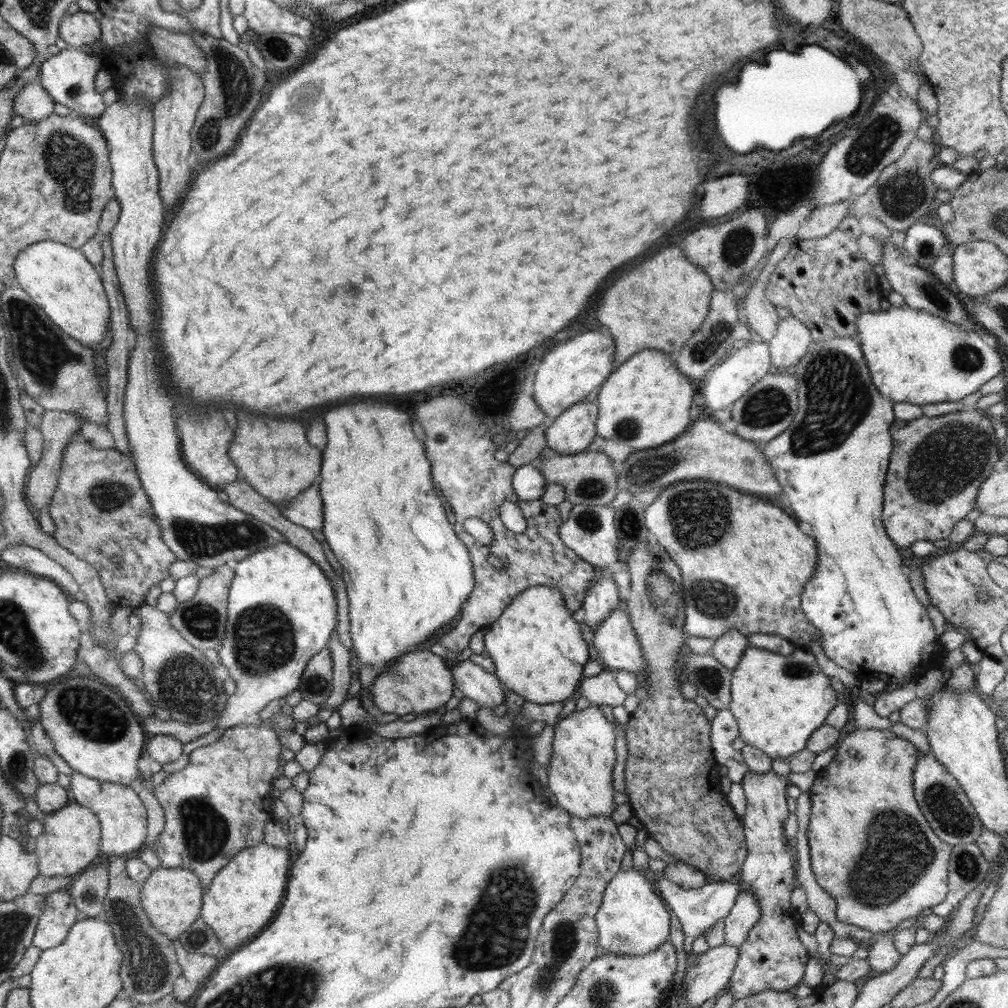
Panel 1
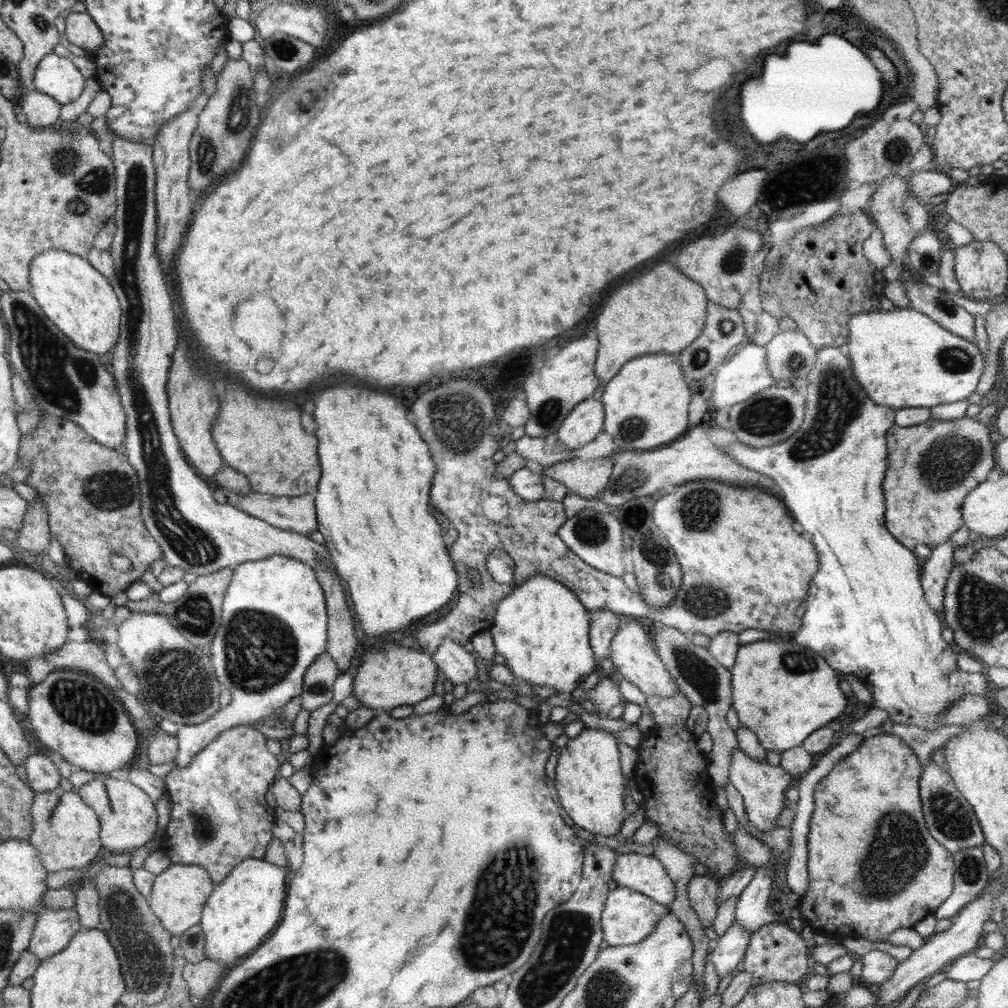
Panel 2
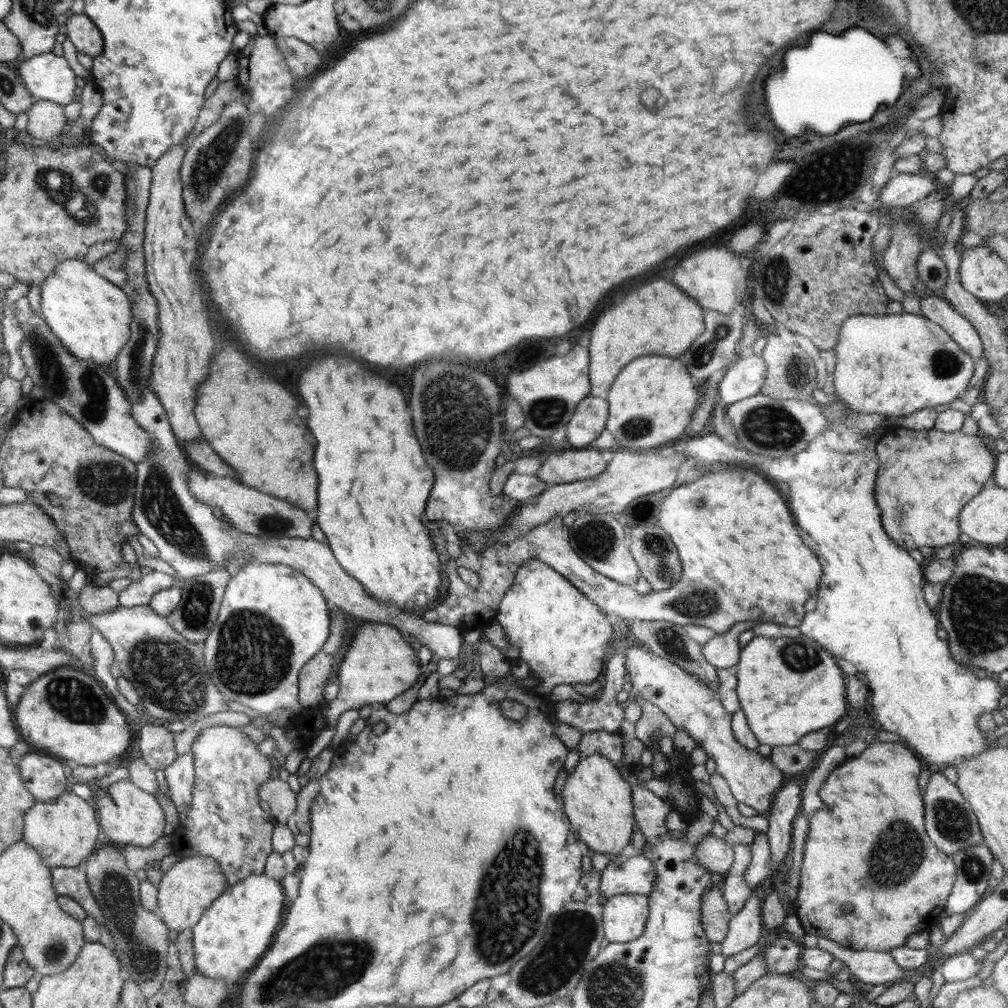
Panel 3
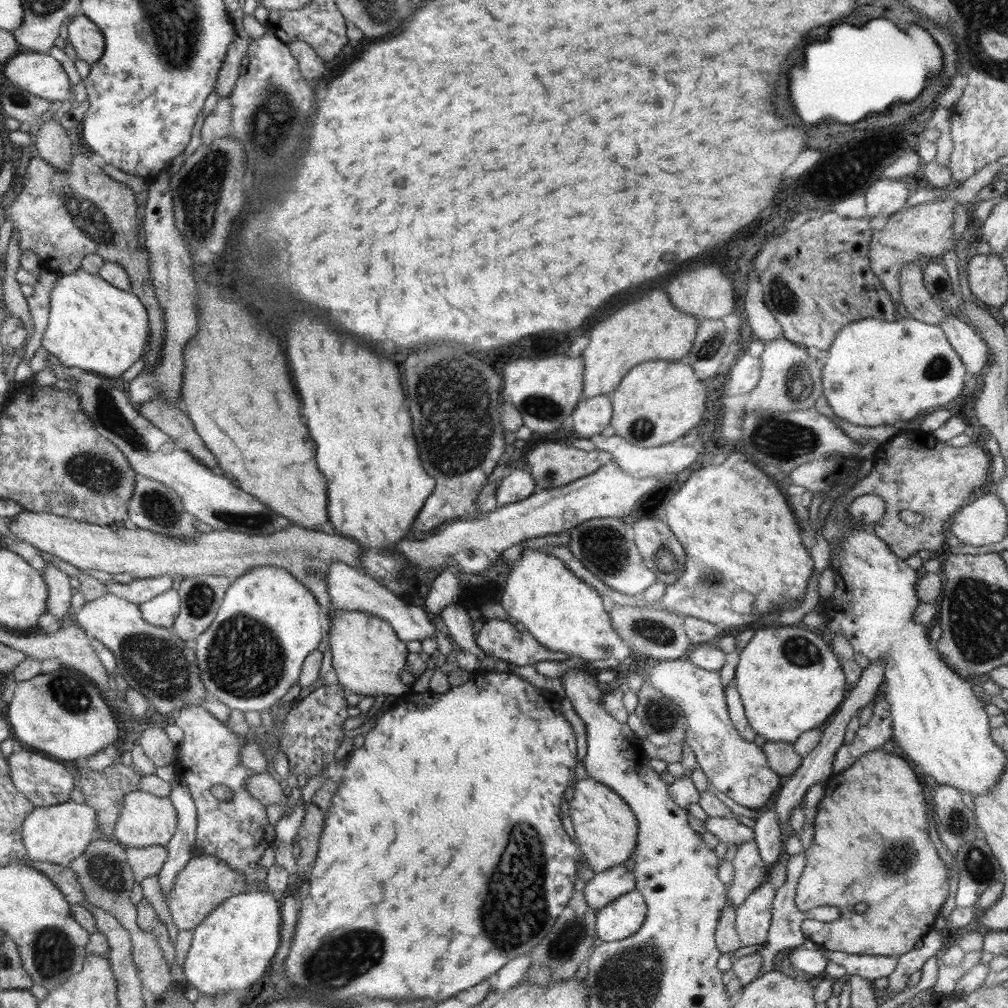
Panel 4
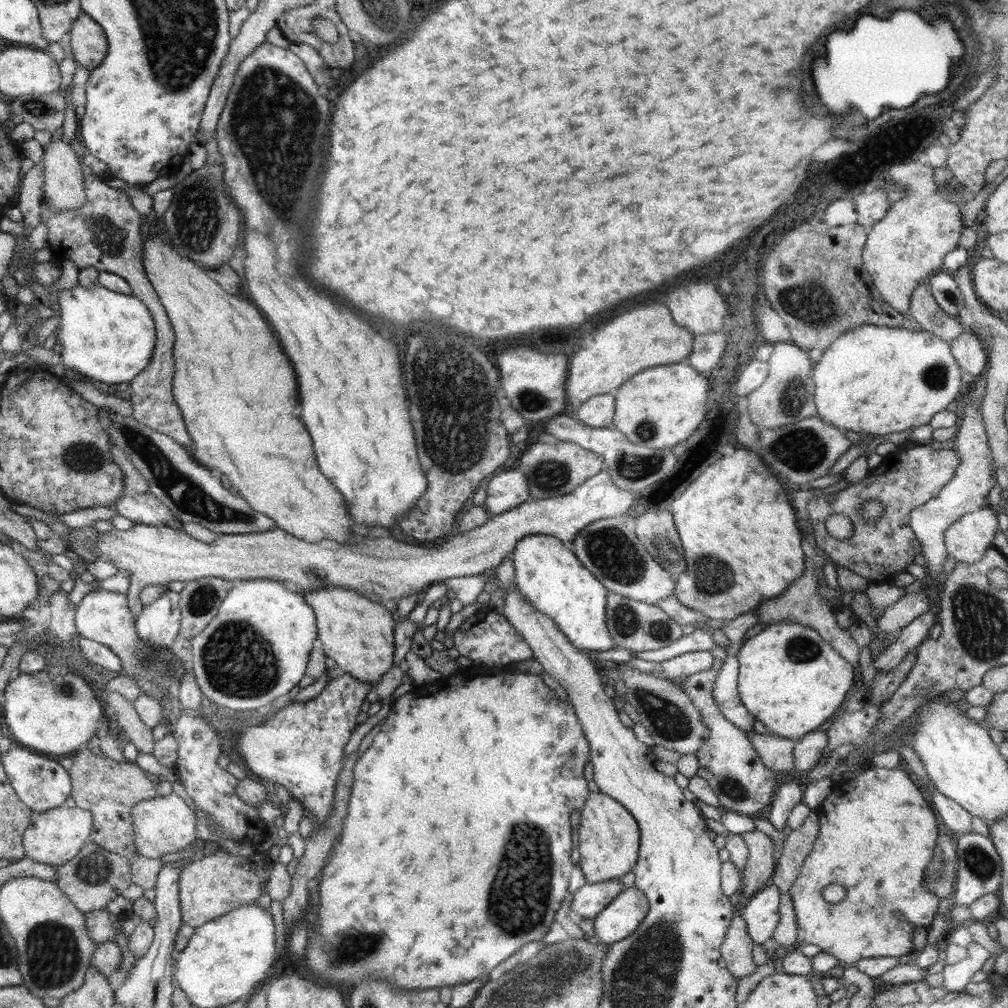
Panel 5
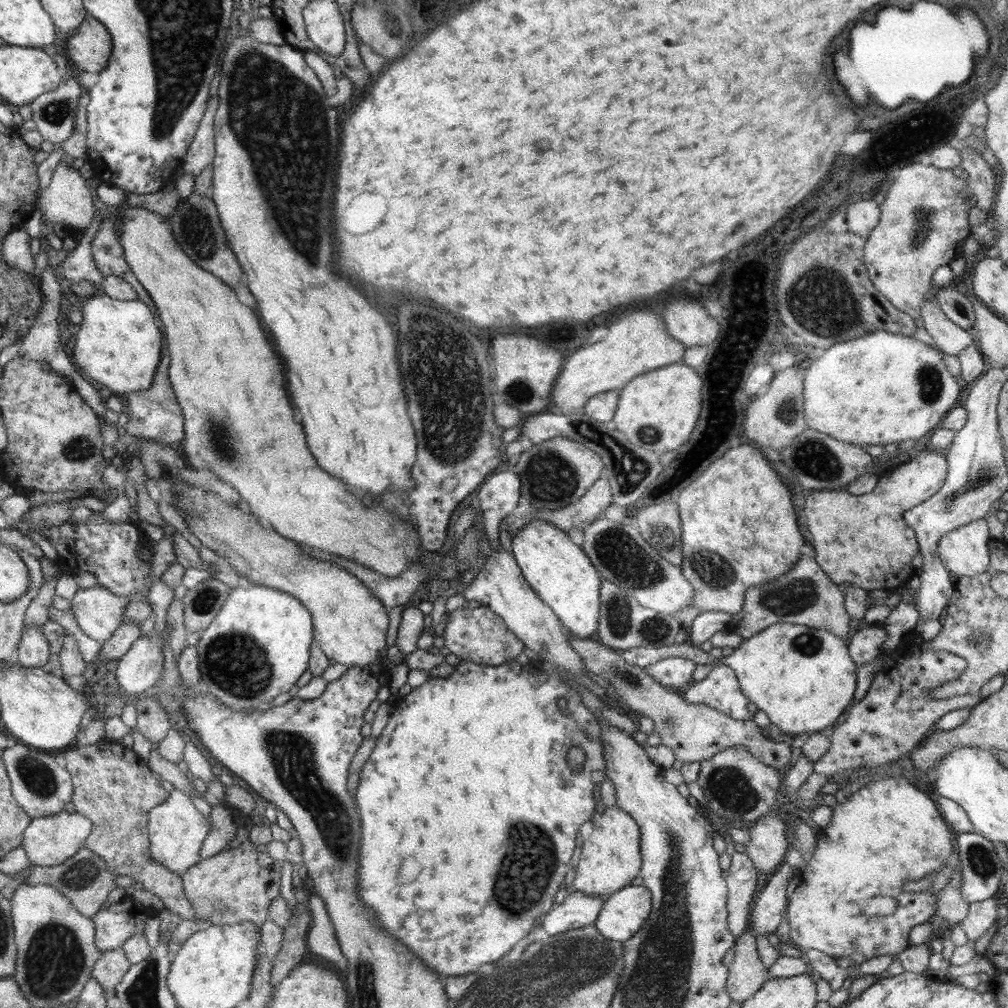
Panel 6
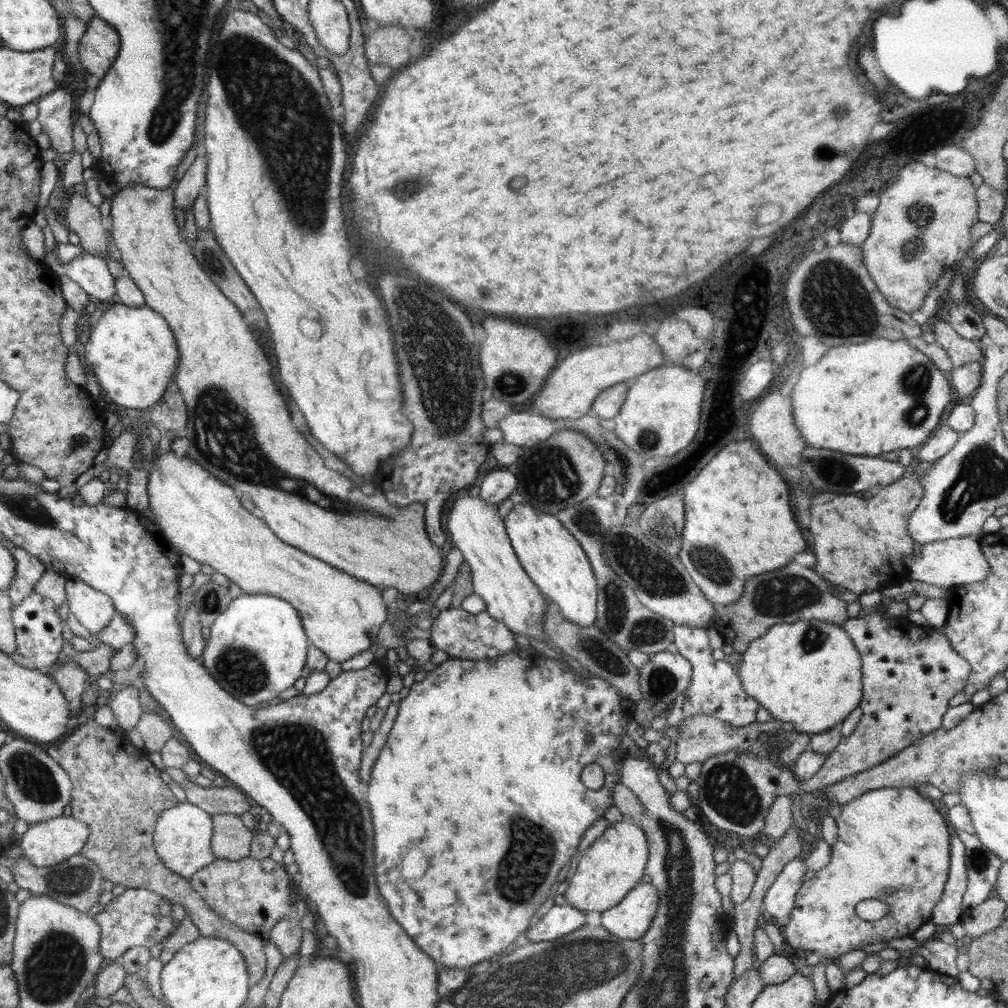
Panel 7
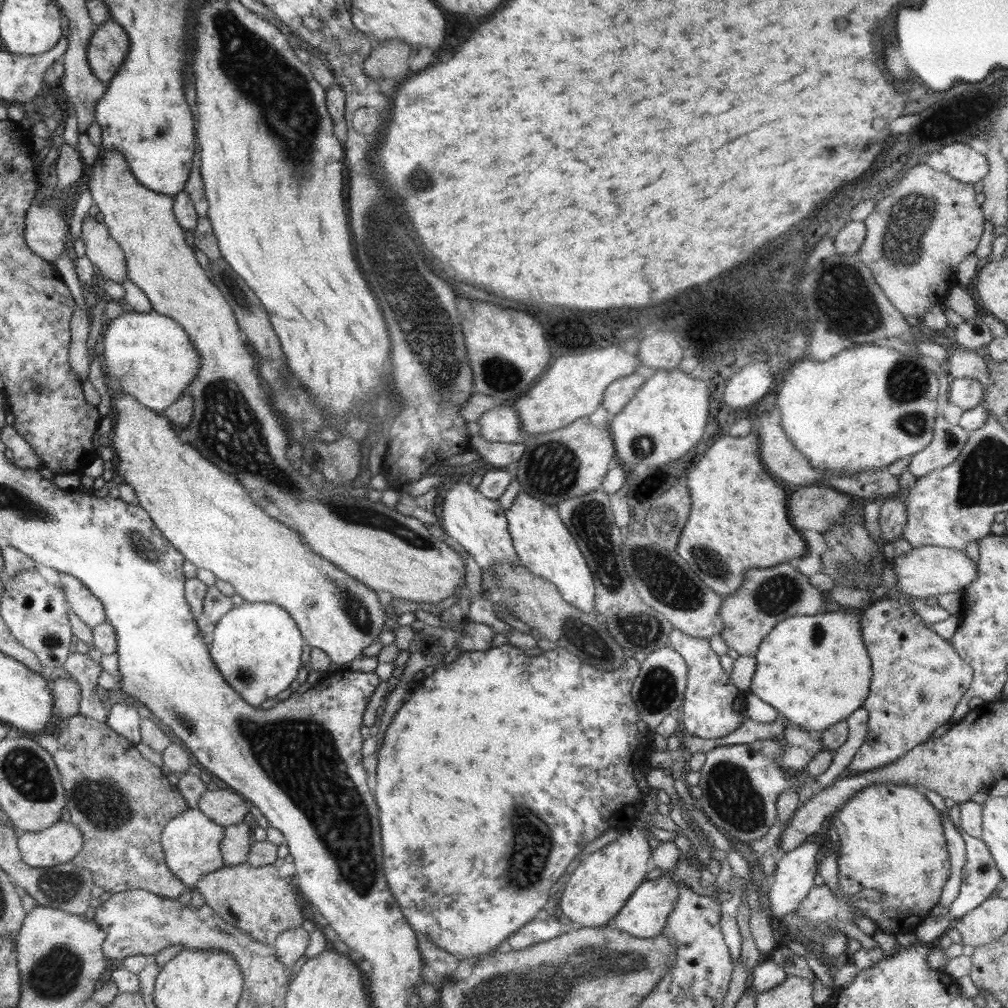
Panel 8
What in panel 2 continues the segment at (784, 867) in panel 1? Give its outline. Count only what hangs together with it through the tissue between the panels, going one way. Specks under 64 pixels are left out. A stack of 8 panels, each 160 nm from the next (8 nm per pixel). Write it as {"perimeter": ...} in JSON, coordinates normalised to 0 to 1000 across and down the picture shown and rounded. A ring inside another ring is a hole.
{"perimeter":[[[729,744],[726,746],[723,761],[723,775],[738,792],[738,801],[742,817],[746,817],[753,823],[761,824],[771,821],[769,813],[774,807],[782,800],[780,784],[784,780],[786,769],[780,767],[774,760],[764,760],[750,756],[742,752],[738,746]],[[767,915],[745,926],[735,961],[745,966],[746,978],[776,973],[789,975],[804,964],[804,938],[782,917]]]}

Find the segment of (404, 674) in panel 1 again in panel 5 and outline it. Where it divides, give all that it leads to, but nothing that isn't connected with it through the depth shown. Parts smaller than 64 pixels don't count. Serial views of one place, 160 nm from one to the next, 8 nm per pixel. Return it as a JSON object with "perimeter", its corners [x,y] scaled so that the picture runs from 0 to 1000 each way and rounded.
{"perimeter":[[[323,582],[301,589],[311,603],[315,633],[319,636],[322,651],[340,663],[343,669],[361,677],[375,679],[379,670],[390,662],[392,646],[392,618],[390,603],[374,598],[365,592],[337,582]]]}

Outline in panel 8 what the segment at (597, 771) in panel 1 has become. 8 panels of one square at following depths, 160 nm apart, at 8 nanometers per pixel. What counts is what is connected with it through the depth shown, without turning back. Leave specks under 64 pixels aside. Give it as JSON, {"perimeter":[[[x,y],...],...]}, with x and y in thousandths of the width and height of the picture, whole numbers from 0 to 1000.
{"perimeter":[[[630,819],[616,823],[616,828],[589,846],[583,847],[565,867],[556,891],[554,907],[563,909],[570,920],[599,921],[605,918],[627,886],[642,871],[648,842],[639,824]]]}

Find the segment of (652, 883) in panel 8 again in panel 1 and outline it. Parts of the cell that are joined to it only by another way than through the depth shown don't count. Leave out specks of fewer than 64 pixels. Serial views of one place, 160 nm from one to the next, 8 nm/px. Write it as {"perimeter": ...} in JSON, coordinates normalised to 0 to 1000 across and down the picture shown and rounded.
{"perimeter":[[[628,860],[621,865],[615,863],[602,877],[598,894],[590,907],[593,920],[593,937],[607,947],[638,947],[651,942],[659,934],[665,934],[665,905],[656,890],[647,884],[647,878],[635,864]]]}

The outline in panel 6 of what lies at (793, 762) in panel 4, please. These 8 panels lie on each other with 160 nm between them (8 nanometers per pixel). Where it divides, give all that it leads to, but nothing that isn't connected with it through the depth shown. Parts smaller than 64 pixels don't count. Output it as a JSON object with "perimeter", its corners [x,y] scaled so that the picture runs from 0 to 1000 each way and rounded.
{"perimeter":[[[562,624],[565,641],[576,651],[584,671],[591,671],[615,690],[615,695],[631,707],[647,713],[648,727],[655,730],[658,740],[665,742],[677,757],[694,756],[709,751],[720,742],[738,741],[744,749],[760,760],[779,765],[785,755],[784,739],[755,728],[747,714],[730,714],[699,698],[681,696],[676,686],[659,683],[638,661],[623,659],[614,646],[597,639],[591,632],[575,633]]]}

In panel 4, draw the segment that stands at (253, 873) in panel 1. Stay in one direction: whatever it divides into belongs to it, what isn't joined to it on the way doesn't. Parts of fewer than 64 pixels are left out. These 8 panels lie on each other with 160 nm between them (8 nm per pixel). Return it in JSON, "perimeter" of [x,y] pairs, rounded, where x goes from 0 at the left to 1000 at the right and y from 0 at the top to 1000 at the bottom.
{"perimeter":[[[251,879],[210,903],[191,923],[190,937],[182,954],[187,976],[197,986],[220,986],[232,981],[240,984],[258,972],[278,936],[278,893],[276,887],[256,884]]]}

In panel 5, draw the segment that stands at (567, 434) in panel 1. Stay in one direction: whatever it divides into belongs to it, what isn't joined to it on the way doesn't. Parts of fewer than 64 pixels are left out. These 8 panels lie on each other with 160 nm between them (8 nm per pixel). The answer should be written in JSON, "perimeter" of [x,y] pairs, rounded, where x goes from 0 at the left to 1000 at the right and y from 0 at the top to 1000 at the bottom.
{"perimeter":[[[609,390],[593,391],[573,404],[573,417],[587,425],[605,425],[608,422],[609,412]]]}

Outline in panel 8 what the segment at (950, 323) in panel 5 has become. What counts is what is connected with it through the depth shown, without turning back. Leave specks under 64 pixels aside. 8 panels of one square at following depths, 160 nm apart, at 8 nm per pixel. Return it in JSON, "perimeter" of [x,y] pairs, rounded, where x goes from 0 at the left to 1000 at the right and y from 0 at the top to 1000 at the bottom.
{"perimeter":[[[955,345],[946,348],[942,356],[938,359],[938,367],[943,376],[965,375],[973,382],[976,389],[985,384],[985,377],[979,366],[979,359],[971,347]]]}

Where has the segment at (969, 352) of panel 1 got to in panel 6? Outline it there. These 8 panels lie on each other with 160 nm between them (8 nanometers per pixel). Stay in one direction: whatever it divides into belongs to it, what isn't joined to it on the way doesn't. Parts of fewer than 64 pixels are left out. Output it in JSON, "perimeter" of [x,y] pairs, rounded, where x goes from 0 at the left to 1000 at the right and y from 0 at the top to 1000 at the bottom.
{"perimeter":[[[865,329],[851,337],[831,339],[798,365],[798,413],[802,425],[816,429],[829,437],[857,442],[890,441],[896,437],[917,440],[921,432],[946,403],[954,379],[944,373],[931,345],[921,343],[906,333]]]}

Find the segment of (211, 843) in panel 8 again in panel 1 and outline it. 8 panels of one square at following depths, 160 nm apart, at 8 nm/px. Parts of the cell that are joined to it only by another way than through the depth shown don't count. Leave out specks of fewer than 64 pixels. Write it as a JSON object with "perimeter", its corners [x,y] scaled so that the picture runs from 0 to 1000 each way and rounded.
{"perimeter":[[[76,765],[71,768],[69,792],[71,796],[89,802],[100,817],[99,843],[102,849],[127,847],[141,842],[146,830],[146,804],[137,788],[129,781],[98,775]]]}

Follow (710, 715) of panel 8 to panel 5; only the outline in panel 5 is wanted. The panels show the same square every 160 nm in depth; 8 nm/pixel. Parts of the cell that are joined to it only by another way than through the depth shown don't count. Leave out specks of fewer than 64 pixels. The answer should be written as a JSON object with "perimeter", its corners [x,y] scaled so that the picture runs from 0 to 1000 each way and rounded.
{"perimeter":[[[722,651],[707,681],[707,691],[716,710],[737,726],[748,726],[749,710],[736,698],[732,687],[733,657]]]}

